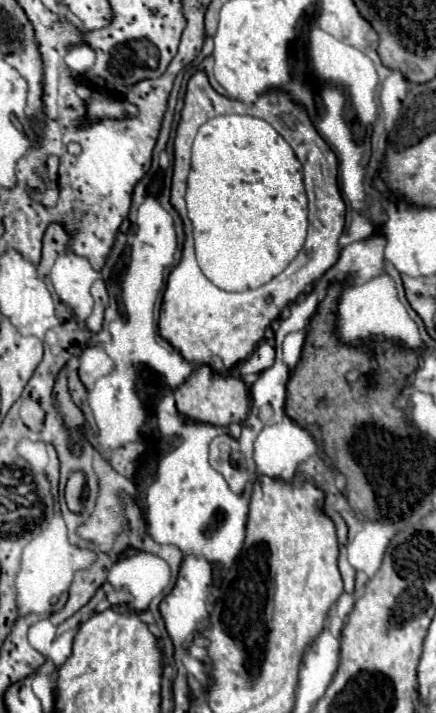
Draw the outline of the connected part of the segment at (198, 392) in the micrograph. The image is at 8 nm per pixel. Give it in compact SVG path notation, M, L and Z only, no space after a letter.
M198 367L186 383L182 383L176 391L176 409L188 421L208 423L216 427L228 427L230 423L242 423L250 411L250 397L246 385L238 377L222 377L216 375L210 367Z

